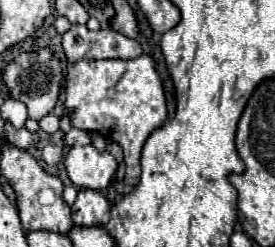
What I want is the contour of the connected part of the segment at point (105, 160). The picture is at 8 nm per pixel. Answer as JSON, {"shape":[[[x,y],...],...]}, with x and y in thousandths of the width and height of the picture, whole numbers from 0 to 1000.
{"shape":[[[265,591],[236,632],[236,680],[280,761],[382,769],[418,721],[425,648],[396,615],[353,615],[338,591]]]}

